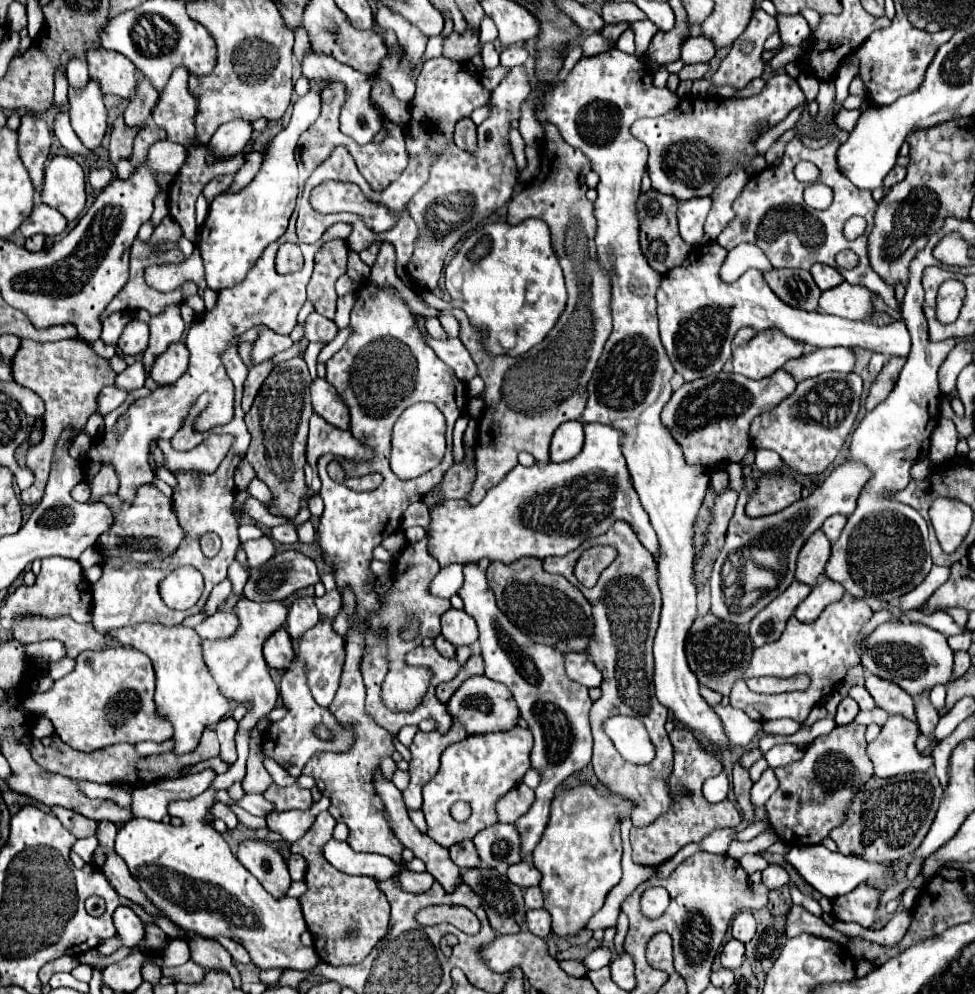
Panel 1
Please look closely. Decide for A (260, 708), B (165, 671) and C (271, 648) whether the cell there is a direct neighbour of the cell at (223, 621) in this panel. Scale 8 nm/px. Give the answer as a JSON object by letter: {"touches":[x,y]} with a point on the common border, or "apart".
{"A":{"touches":[230,633]},"B":{"touches":[197,634]},"C":"apart"}

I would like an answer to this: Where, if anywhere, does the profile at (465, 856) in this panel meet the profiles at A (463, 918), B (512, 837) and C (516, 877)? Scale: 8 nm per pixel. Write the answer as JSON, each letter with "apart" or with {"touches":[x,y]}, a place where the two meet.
{"A":"apart","B":{"touches":[477,852]},"C":"apart"}

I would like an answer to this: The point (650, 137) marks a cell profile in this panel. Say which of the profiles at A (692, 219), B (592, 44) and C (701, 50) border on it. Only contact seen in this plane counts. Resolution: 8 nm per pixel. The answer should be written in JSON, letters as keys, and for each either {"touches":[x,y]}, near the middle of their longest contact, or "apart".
{"A":{"touches":[695,196]},"B":"apart","C":"apart"}

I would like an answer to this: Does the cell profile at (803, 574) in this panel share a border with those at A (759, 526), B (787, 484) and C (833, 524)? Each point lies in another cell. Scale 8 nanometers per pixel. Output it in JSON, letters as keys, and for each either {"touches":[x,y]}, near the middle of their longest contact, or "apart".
{"A":{"touches":[799,550]},"B":"apart","C":{"touches":[826,536]}}

